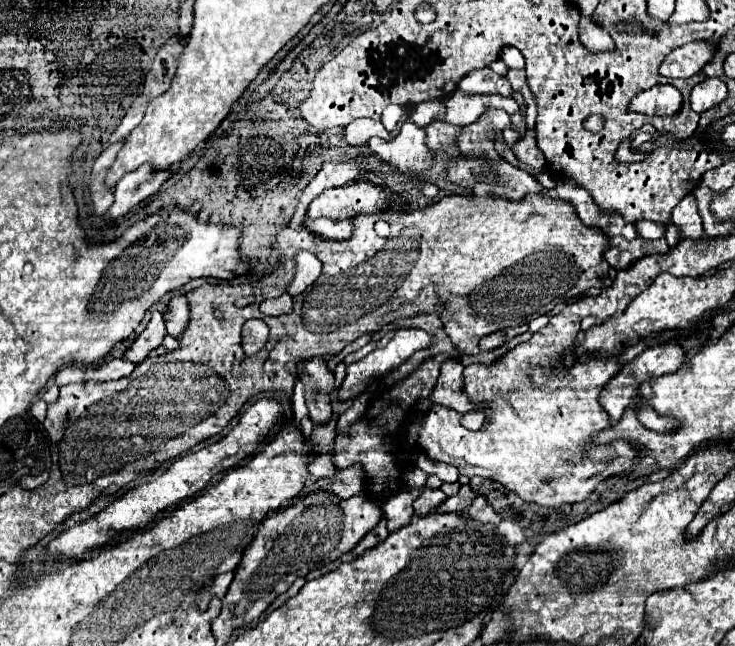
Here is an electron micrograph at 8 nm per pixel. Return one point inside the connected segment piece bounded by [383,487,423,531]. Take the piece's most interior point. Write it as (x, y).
(398, 509)

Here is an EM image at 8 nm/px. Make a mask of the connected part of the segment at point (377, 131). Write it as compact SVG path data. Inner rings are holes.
M409 111L403 115L403 119L397 123L397 127L387 133L381 121L355 119L355 121L351 121L351 123L345 127L345 139L347 139L349 145L355 145L355 147L367 143L367 139L371 139L371 137L379 137L379 139L383 139L383 141L391 141L391 139L397 137L397 133L399 133L399 129L401 129L401 125L403 125L405 121L409 121Z

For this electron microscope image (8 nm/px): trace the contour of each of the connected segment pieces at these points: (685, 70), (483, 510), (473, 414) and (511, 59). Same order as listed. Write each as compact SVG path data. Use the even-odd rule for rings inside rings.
M689 43L671 51L659 67L659 75L672 79L693 77L713 57L709 43Z
M477 497L475 501L473 501L473 505L469 507L469 517L473 517L473 519L477 519L477 521L485 521L485 523L493 523L493 525L499 525L499 521L501 521L501 517L499 517L499 513L495 513L493 511L493 507L487 503L487 499L485 497Z
M471 411L463 415L461 424L468 430L479 430L485 421L485 415L480 411Z
M505 47L505 49L501 51L501 59L503 59L511 69L525 69L525 59L523 59L521 51L515 49L515 47Z

